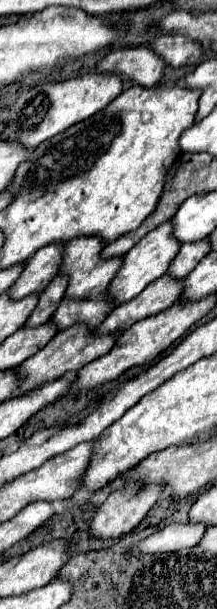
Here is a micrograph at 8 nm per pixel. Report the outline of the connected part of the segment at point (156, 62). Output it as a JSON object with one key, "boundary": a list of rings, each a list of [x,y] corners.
{"boundary":[[[145,45],[141,47],[121,47],[109,51],[99,63],[97,71],[99,73],[117,73],[141,87],[153,87],[159,83],[163,77],[165,63],[153,55],[151,49]]]}

